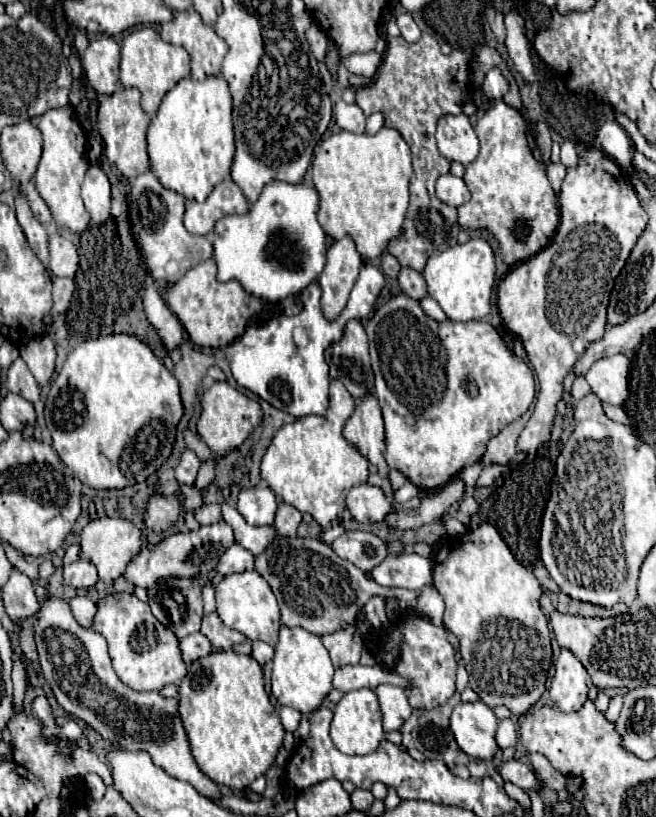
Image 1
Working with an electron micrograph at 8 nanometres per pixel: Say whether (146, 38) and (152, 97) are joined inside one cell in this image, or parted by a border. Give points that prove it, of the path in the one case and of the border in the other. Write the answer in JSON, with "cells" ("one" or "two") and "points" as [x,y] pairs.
{"cells":"one","points":[[159,59]]}

